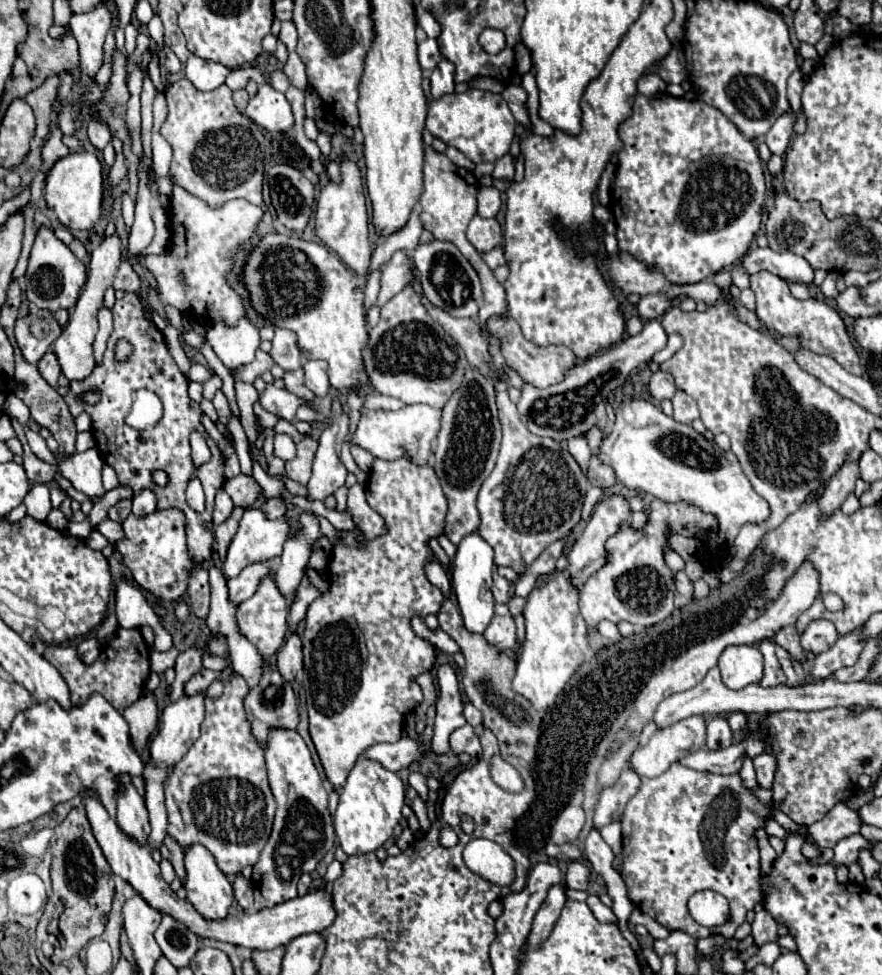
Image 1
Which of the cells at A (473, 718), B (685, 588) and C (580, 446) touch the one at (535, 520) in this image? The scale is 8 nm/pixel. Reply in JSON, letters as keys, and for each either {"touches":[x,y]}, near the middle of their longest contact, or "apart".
{"A":"apart","B":"apart","C":{"touches":[574,458]}}

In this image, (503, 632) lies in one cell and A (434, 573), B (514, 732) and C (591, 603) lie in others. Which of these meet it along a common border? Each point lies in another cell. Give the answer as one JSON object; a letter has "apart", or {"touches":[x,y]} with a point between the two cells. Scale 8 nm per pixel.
{"A":"apart","B":{"touches":[494,644]},"C":"apart"}

